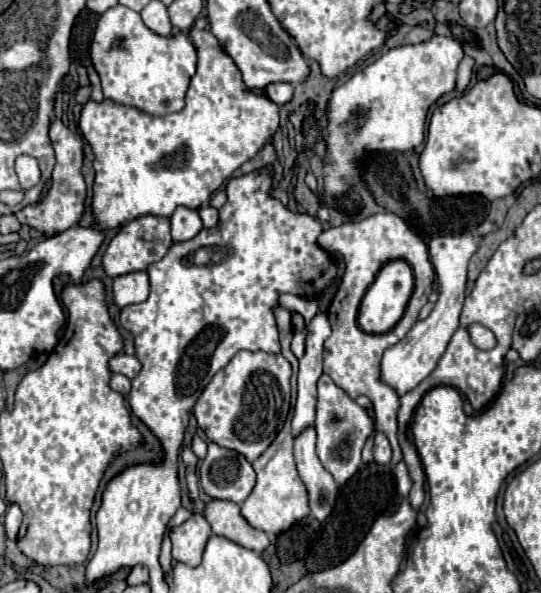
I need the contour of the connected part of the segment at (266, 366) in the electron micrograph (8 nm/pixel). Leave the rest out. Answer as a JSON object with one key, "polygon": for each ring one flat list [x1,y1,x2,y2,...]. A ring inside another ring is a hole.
{"polygon":[[240,351,206,385,194,405,194,417,206,437,220,447,238,451,254,463,274,441,290,411,292,365,282,355]]}

